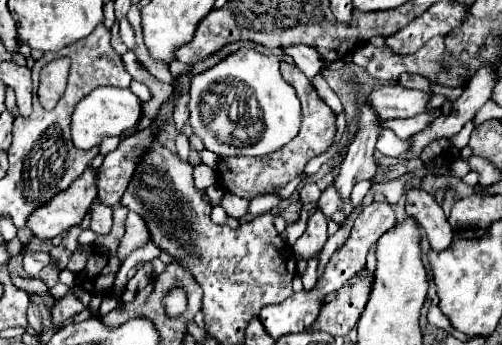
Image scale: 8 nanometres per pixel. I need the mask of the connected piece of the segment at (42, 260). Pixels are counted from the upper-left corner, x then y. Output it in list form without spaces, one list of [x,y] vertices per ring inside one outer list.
[[[25,248],[23,267],[27,273],[38,273],[39,270],[45,267],[48,263],[53,263],[53,258],[49,253],[35,252],[31,249]]]

